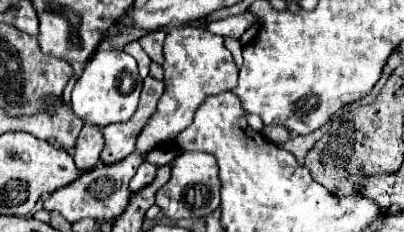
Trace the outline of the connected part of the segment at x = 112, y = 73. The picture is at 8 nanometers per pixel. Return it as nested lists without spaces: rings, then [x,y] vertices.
[[[99,49],[93,59],[85,65],[81,77],[77,79],[71,93],[73,113],[89,125],[105,127],[109,123],[125,123],[137,109],[143,79],[139,77],[137,63],[125,51]]]

